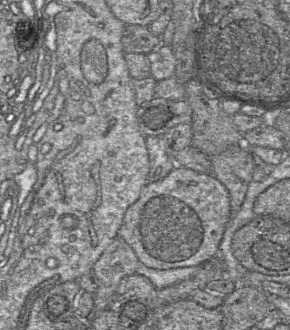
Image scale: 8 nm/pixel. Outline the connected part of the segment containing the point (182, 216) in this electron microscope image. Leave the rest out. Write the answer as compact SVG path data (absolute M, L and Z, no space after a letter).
M176 165L165 178L148 182L143 187L137 201L126 210L118 238L126 242L139 261L149 268L201 266L219 257L219 245L230 220L230 197L226 187L212 173L199 173Z

